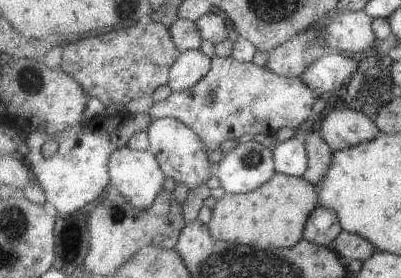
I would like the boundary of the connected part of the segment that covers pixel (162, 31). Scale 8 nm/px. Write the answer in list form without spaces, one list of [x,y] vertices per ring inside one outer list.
[[[148,18],[132,25],[123,26],[119,30],[69,41],[64,47],[60,69],[79,81],[88,96],[102,99],[110,108],[118,102],[125,105],[140,97],[152,97],[158,88],[168,85],[172,67],[175,66],[181,53],[173,39],[171,29],[165,24]]]

